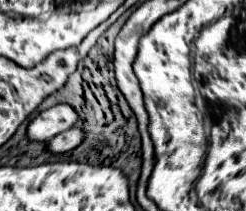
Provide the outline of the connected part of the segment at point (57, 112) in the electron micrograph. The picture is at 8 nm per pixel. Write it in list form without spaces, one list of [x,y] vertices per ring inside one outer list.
[[[55,105],[47,111],[41,111],[29,125],[27,125],[27,139],[29,141],[49,141],[51,137],[67,131],[77,121],[77,113],[69,105]]]

